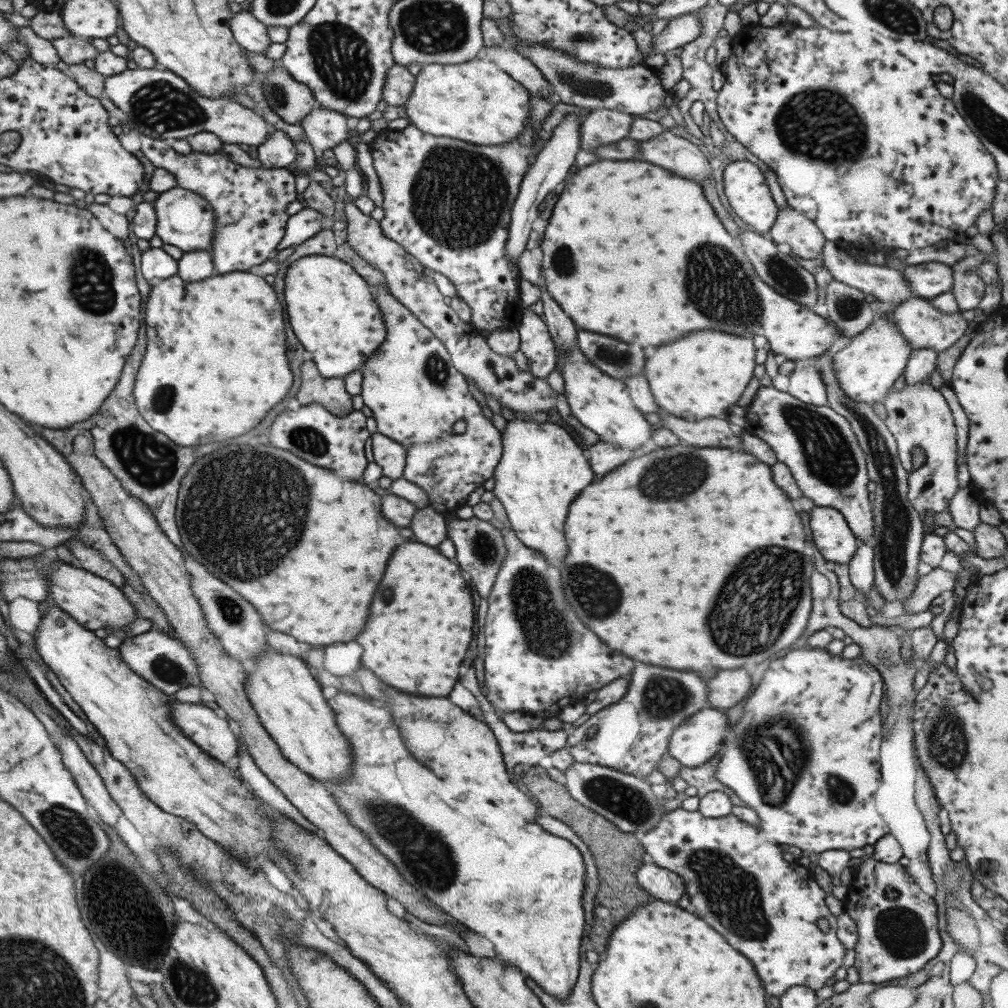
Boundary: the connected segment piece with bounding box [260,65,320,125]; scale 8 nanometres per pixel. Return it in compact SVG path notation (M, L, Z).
M275 65L272 71L261 75L260 83L270 109L288 124L300 125L314 108L320 108L320 104L310 88L293 79L283 67Z

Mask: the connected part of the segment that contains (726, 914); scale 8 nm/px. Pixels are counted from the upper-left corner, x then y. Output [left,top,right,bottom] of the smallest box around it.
[639,807,847,997]

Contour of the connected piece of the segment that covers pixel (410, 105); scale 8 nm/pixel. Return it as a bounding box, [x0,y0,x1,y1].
[403,58,530,146]

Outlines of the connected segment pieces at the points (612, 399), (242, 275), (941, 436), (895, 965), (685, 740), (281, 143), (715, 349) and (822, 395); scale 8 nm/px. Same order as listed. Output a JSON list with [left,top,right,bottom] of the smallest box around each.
[[555,347,655,457],[134,271,294,447],[882,380,959,514],[841,857,943,986],[668,706,731,767],[257,130,297,169],[643,332,756,422],[787,366,829,406]]

